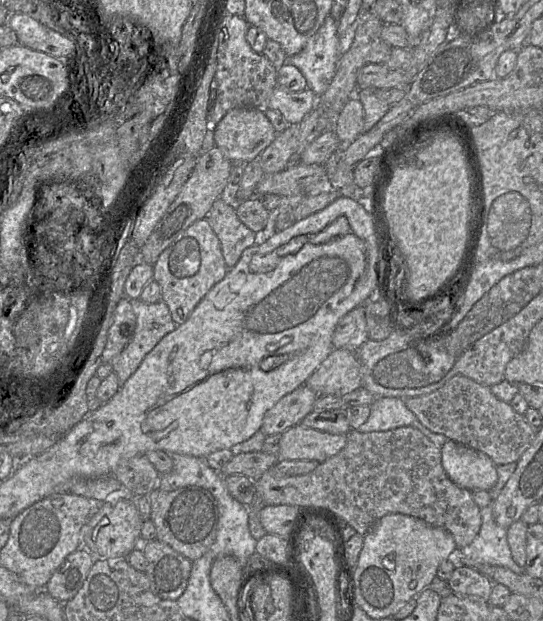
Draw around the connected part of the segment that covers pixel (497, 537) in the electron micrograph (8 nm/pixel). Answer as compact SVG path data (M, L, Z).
M492 502L481 509L481 527L475 539L466 547L457 549L457 563L478 568L481 565L502 566L515 573L522 573L512 558L507 542L507 529L499 526L493 517Z

